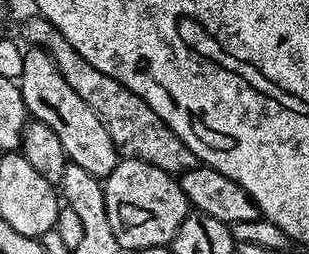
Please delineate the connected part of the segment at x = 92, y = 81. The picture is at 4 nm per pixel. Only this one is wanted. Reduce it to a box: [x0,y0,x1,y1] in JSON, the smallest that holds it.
[20,16,199,176]

